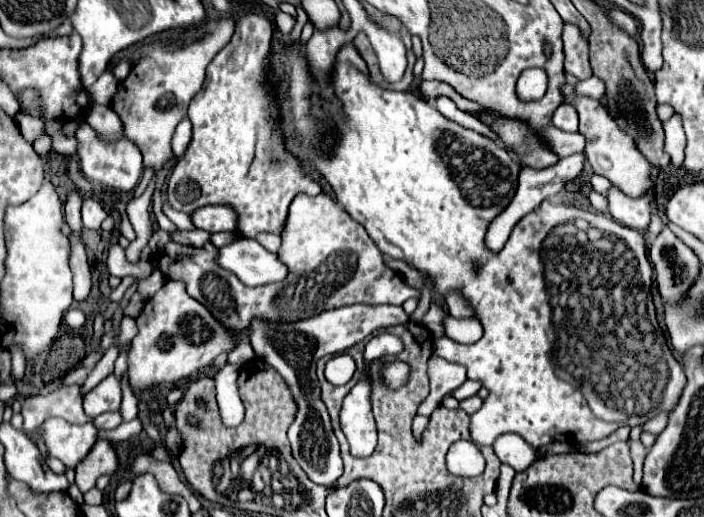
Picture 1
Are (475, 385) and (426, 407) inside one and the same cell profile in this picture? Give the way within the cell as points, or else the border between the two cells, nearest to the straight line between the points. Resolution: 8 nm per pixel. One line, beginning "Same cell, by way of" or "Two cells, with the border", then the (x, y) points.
Two cells, with the border (452, 393), (457, 388), (459, 388), (459, 386), (461, 386), (461, 384), (463, 384), (468, 378)

